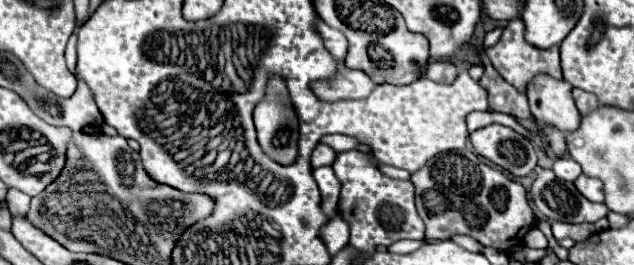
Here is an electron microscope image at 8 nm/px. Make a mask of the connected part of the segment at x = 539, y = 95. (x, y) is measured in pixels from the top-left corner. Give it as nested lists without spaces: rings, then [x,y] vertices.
[[[546,74],[534,78],[526,92],[532,116],[560,132],[576,130],[582,114],[578,112],[570,90],[572,86],[568,82],[550,78]]]

